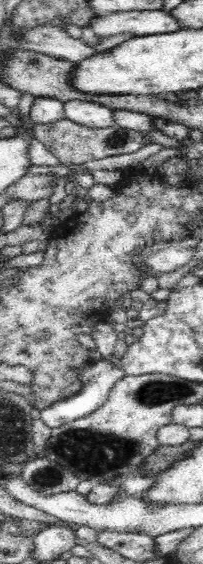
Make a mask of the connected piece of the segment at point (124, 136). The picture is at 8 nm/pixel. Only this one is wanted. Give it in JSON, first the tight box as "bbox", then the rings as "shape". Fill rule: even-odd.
{"bbox":[31,117,145,165],"shape":[[[67,117],[51,124],[34,123],[31,131],[60,162],[69,165],[87,164],[91,160],[107,158],[113,154],[129,154],[145,146],[145,136],[136,130],[129,130],[117,124],[111,128],[87,128],[87,126],[75,124]]]}

